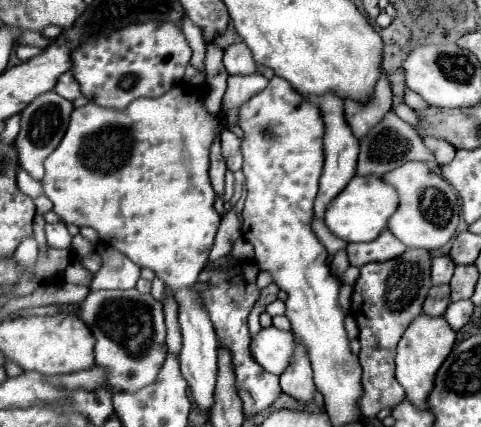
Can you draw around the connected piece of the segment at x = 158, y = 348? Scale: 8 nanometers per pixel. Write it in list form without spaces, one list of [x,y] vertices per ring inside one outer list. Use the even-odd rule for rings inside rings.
[[[132,288],[90,292],[78,306],[76,314],[96,336],[96,364],[108,370],[110,388],[114,392],[138,392],[154,384],[168,356],[162,304],[150,294],[140,294]]]

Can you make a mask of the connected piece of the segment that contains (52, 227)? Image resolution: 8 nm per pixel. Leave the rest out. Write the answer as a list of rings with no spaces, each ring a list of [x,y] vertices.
[[[62,222],[60,224],[46,224],[44,232],[46,232],[48,246],[52,246],[52,248],[70,248],[72,246],[72,236],[68,234],[68,230]]]

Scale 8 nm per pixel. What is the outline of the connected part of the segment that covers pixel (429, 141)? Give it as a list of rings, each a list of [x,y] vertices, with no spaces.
[[[422,134],[422,140],[432,150],[432,154],[436,156],[436,160],[438,160],[440,166],[448,164],[452,160],[452,156],[456,154],[456,148],[450,142],[442,140],[442,138],[434,138],[434,136],[428,136],[428,134]]]

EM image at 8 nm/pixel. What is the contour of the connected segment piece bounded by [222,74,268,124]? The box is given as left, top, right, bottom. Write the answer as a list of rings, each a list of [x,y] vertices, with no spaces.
[[[248,74],[248,76],[230,76],[228,78],[228,90],[224,94],[224,108],[226,108],[226,114],[228,114],[228,122],[230,124],[236,124],[236,112],[238,112],[238,106],[246,100],[250,100],[254,94],[258,94],[260,90],[264,90],[268,84],[268,80],[264,76],[258,76],[258,74]]]

